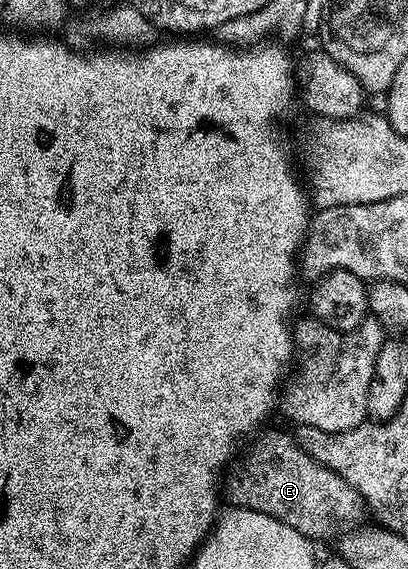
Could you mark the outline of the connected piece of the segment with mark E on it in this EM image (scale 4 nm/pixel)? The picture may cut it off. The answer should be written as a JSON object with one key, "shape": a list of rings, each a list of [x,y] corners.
{"shape":[[[269,431],[266,435],[256,436],[257,444],[249,451],[245,464],[233,475],[229,483],[229,491],[233,494],[233,503],[252,511],[262,511],[295,529],[310,541],[329,539],[348,533],[358,525],[366,522],[367,508],[365,498],[360,495],[343,477],[339,477],[331,469],[327,469],[319,461],[315,461],[301,446],[296,438],[284,435],[281,431]]]}

